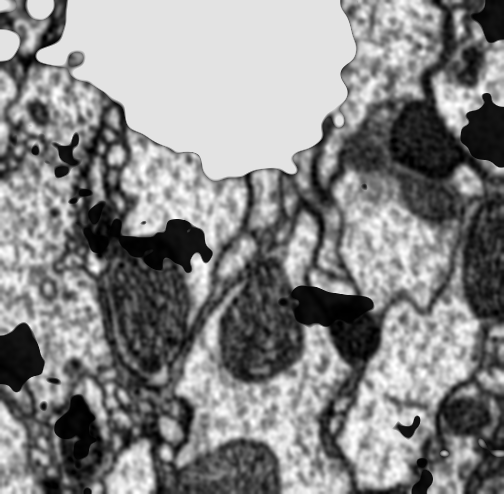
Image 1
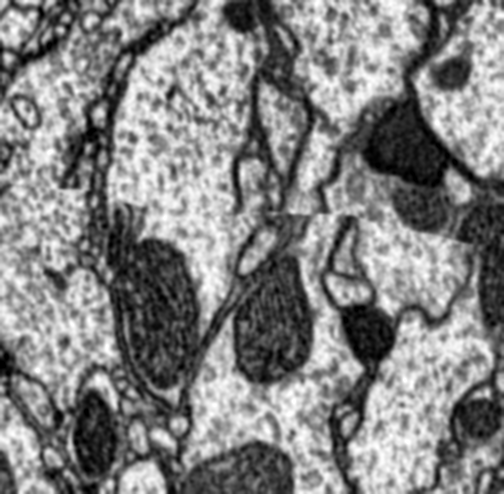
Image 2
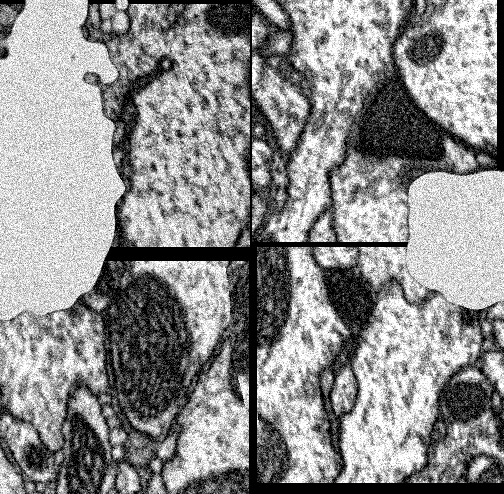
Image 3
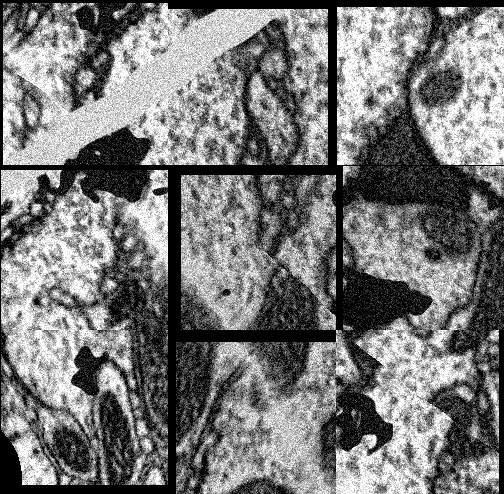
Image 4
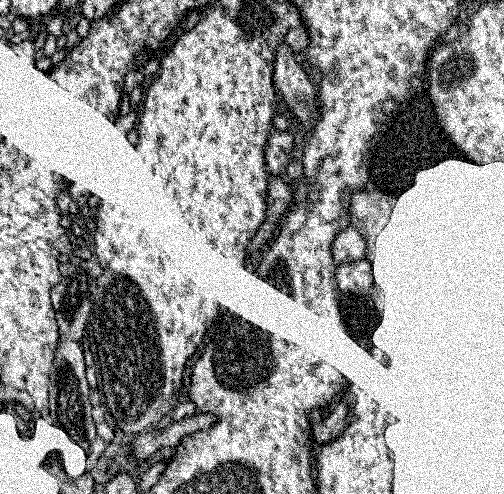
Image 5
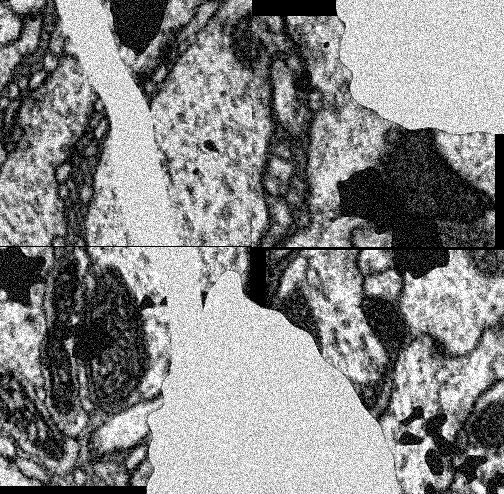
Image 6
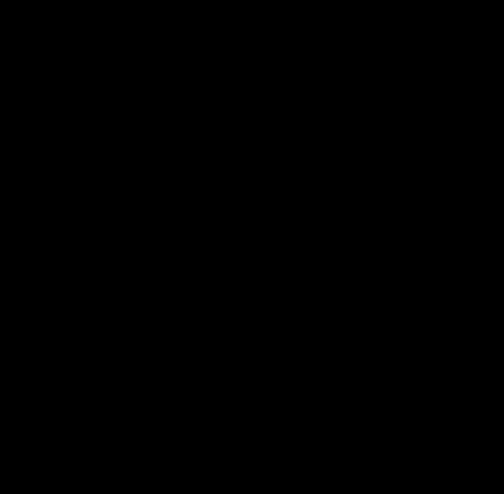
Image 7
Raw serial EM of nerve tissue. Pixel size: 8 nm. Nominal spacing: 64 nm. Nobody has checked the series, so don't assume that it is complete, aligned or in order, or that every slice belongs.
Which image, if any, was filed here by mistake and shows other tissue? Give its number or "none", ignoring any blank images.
none

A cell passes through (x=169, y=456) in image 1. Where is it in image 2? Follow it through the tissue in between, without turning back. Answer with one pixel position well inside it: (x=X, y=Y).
(x=158, y=436)

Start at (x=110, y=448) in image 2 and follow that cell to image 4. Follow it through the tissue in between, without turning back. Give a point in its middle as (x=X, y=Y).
(x=120, y=467)

